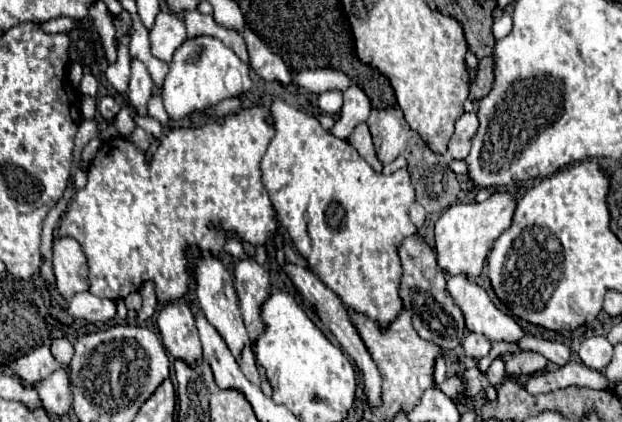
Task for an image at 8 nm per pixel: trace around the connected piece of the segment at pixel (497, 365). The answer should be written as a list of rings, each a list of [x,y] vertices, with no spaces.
[[[495,359],[493,363],[491,363],[491,367],[487,369],[487,379],[489,379],[489,383],[493,385],[493,387],[499,387],[505,379],[507,379],[507,375],[505,375],[505,369],[503,369],[503,359]]]

